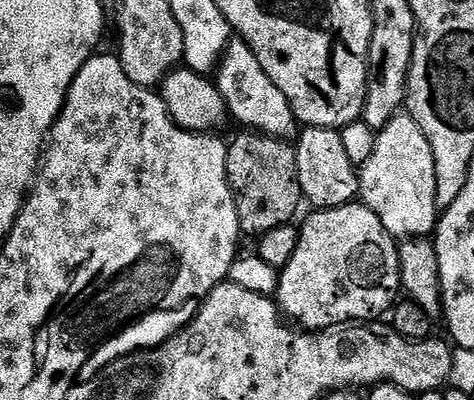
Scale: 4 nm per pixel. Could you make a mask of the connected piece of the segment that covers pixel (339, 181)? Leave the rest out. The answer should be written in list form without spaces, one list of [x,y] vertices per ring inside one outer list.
[[[304,126],[295,139],[296,171],[303,201],[312,205],[313,211],[329,210],[339,206],[349,206],[357,201],[360,193],[358,167],[350,164],[350,155],[342,145],[339,130]]]

